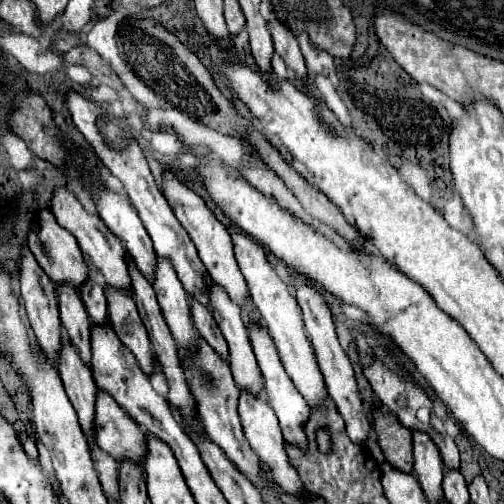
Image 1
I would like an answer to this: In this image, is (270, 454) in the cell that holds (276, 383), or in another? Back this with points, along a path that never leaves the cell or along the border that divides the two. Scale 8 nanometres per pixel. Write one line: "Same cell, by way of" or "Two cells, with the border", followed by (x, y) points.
Two cells, with the border (264, 396), (278, 418), (286, 444)

